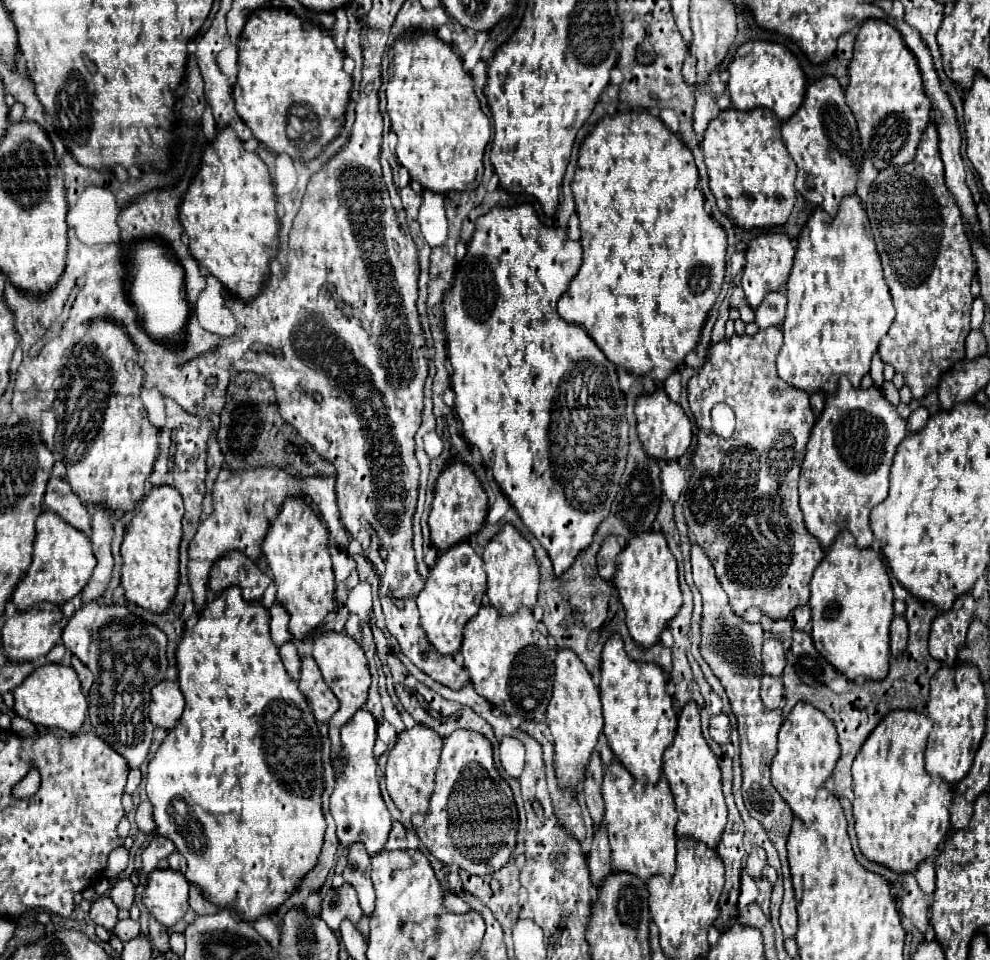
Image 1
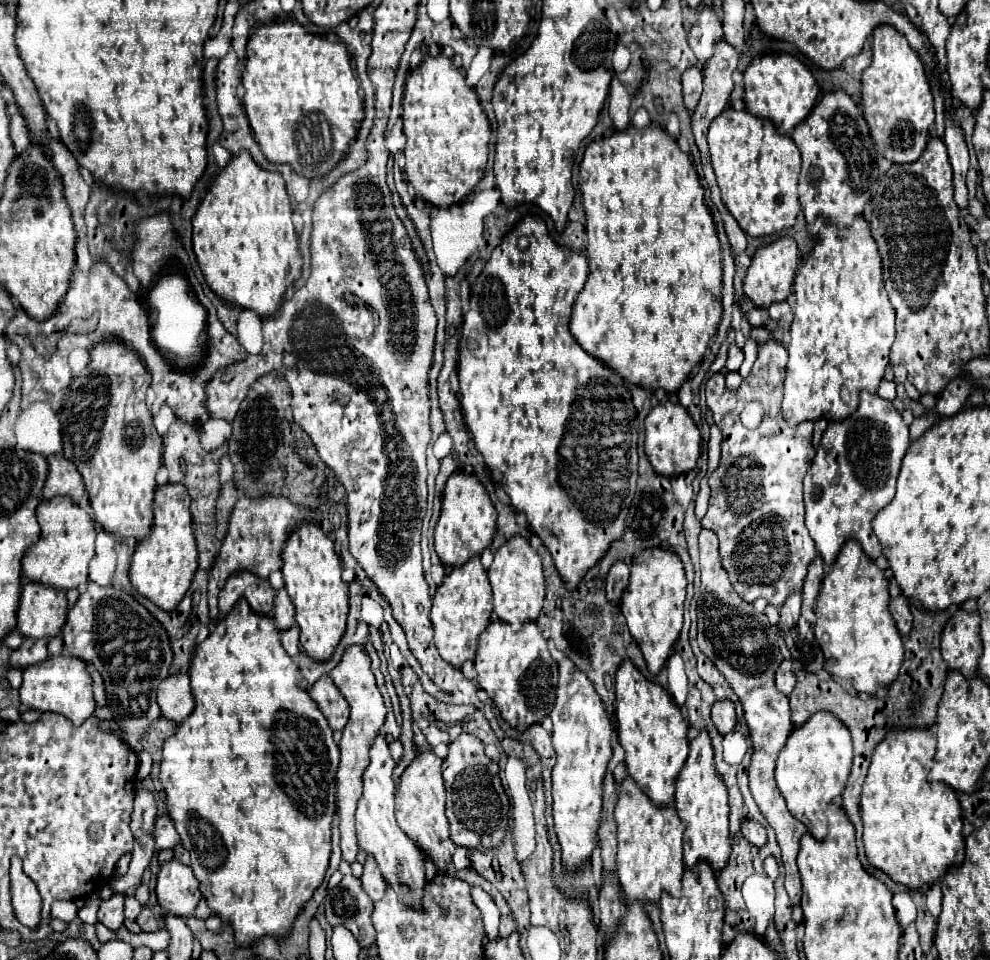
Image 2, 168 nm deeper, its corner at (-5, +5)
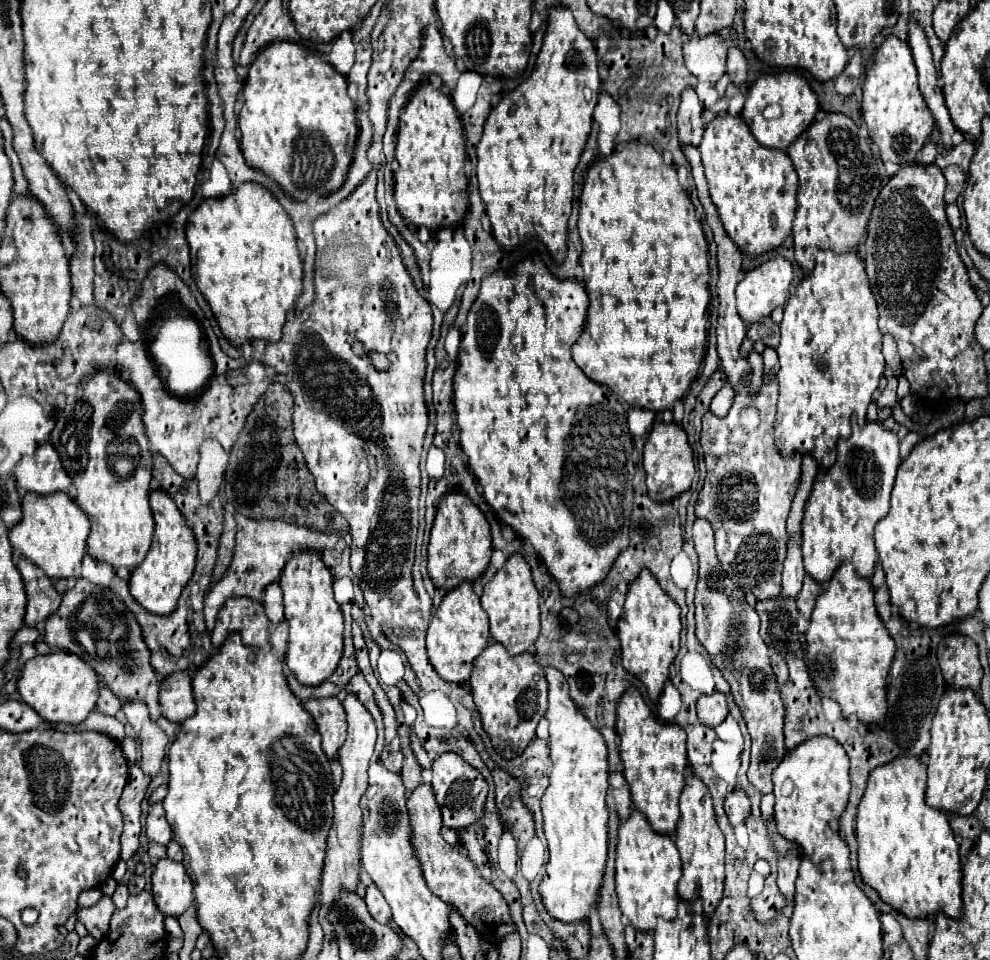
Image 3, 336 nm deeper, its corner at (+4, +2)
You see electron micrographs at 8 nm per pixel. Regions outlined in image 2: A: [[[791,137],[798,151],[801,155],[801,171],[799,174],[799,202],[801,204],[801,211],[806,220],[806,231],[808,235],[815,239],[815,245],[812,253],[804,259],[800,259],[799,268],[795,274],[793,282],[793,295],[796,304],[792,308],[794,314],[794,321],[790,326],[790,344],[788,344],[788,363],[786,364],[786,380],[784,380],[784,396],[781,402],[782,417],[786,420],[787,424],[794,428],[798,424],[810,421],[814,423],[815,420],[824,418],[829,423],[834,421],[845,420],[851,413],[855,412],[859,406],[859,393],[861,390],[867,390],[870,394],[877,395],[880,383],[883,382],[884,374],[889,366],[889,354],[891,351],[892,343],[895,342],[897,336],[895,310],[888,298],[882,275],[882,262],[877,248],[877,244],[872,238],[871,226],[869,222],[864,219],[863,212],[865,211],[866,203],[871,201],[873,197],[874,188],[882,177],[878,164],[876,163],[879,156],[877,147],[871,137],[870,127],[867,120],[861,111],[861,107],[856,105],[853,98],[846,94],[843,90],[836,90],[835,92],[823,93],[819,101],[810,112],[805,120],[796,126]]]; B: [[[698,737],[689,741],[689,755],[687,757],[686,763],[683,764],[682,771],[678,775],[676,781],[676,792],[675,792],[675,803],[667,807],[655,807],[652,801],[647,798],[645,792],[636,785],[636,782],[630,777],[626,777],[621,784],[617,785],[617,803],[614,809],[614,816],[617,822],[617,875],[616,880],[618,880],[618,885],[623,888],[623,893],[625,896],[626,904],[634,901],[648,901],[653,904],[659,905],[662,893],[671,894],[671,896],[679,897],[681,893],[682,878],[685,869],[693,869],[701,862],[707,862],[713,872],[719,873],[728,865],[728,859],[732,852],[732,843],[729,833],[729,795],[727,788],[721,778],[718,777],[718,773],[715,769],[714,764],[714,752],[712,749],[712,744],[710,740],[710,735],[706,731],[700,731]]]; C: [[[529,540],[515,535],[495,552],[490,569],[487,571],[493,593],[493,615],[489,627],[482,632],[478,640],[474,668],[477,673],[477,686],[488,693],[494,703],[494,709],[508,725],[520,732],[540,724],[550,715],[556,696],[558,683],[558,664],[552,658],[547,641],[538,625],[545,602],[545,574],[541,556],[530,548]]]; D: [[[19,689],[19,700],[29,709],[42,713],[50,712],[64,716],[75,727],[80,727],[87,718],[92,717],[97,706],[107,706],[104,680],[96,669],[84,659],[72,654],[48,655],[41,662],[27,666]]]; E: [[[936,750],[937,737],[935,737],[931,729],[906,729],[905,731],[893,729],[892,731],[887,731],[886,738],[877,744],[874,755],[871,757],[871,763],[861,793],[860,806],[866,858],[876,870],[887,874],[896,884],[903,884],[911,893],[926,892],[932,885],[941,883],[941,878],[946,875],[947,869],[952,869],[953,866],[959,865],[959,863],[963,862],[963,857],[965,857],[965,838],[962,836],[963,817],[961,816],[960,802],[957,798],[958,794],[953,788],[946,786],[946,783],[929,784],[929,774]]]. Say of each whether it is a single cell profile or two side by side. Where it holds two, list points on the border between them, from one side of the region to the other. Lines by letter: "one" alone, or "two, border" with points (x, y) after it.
A: two, border (862, 216), (859, 215), (847, 227), (838, 228), (826, 224), (818, 232), (816, 240)
B: two, border (674, 804), (676, 813), (684, 824), (682, 861), (685, 868)
C: two, border (494, 618), (505, 621), (515, 630), (521, 628), (528, 621), (537, 623)
D: two, border (90, 668), (92, 693), (97, 705)
E: one

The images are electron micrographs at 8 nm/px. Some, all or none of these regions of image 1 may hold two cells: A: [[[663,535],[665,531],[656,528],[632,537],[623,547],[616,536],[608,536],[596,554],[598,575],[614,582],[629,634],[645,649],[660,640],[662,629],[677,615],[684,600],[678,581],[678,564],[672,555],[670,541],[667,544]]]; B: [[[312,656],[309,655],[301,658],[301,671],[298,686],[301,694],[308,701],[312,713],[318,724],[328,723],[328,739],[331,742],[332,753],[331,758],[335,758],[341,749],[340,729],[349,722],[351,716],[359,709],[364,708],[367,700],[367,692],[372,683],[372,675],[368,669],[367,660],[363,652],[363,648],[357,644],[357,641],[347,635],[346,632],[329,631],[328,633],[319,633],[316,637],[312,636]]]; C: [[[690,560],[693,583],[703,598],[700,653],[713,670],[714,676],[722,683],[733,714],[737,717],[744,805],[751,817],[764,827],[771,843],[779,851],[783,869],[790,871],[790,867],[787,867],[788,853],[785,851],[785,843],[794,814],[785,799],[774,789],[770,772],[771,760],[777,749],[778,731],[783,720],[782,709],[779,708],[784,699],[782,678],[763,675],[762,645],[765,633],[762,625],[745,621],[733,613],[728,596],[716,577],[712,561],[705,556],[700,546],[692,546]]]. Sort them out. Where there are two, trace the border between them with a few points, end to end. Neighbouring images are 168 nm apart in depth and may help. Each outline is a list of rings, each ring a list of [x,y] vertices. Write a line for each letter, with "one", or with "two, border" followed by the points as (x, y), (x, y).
A: two, border (622, 547), (616, 554), (615, 570), (613, 578), (610, 580)
B: two, border (312, 655), (324, 683), (336, 696), (339, 703), (338, 709), (329, 718), (328, 722)
C: two, border (764, 676), (760, 679), (759, 684), (760, 701), (767, 709), (780, 708)

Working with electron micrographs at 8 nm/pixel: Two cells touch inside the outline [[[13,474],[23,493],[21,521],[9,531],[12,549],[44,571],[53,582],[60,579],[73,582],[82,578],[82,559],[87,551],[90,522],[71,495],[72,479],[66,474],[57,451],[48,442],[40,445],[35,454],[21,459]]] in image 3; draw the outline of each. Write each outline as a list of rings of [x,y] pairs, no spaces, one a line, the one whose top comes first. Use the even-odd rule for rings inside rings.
[[[48,442],[37,447],[35,454],[22,458],[13,474],[23,493],[47,495],[56,491],[71,493],[73,489],[72,479],[66,474],[61,458]]]
[[[56,491],[47,495],[33,492],[21,493],[22,518],[9,531],[9,543],[21,558],[28,559],[38,570],[52,579],[73,582],[82,578],[82,559],[87,551],[90,522],[87,515],[77,506],[73,495]]]

